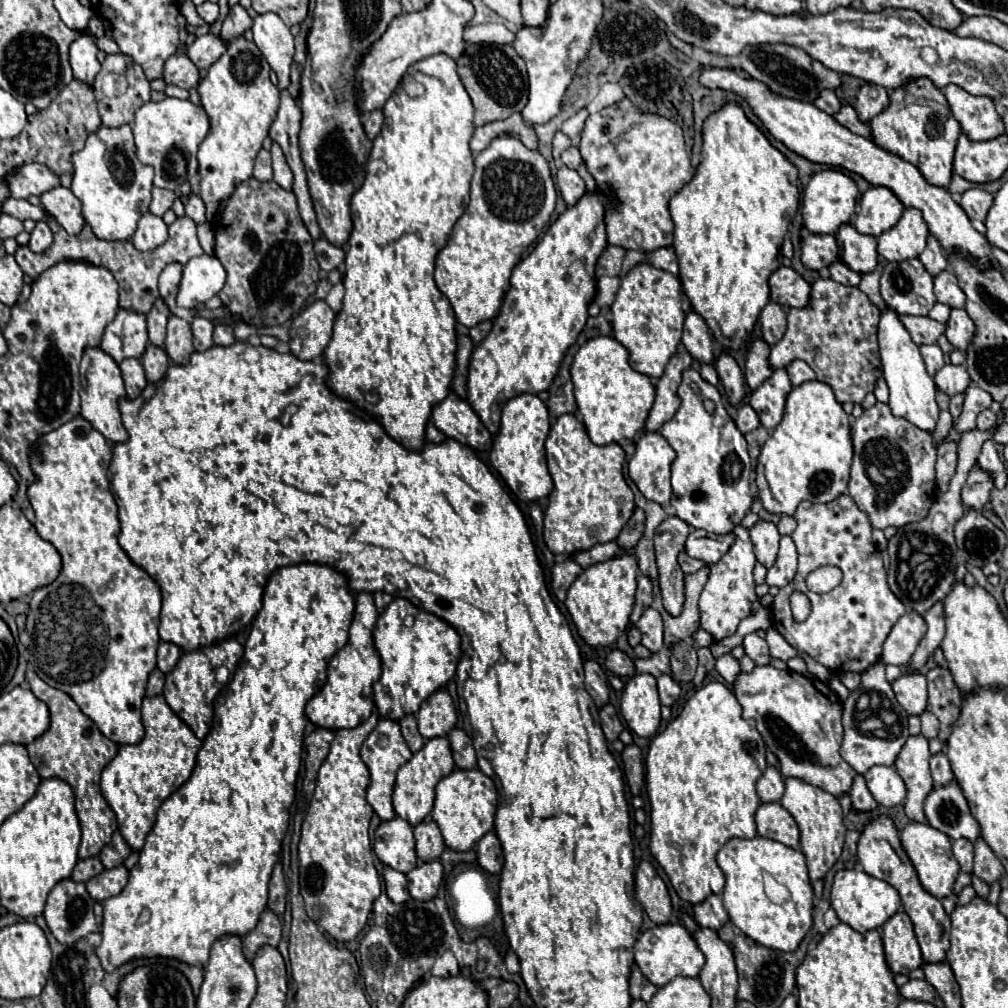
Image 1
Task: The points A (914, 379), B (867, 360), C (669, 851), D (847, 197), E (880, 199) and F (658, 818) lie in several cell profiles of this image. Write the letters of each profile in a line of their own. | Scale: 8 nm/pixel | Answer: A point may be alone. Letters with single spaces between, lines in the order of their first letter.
A
B
C F
D
E

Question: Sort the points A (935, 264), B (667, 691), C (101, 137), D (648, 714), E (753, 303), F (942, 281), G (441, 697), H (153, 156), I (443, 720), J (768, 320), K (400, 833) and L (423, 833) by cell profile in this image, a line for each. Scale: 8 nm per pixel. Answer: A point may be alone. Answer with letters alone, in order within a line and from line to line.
A
B
C
D
E
F
G I
H
J
K
L

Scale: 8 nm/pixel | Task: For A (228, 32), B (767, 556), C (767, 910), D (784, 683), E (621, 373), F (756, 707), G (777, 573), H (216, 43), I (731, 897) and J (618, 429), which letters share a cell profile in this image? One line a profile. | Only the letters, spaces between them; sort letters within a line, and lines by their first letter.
A
B
C I
D F
E J
G
H

